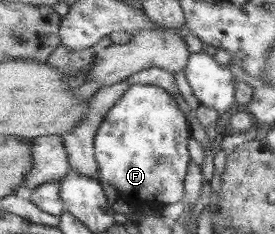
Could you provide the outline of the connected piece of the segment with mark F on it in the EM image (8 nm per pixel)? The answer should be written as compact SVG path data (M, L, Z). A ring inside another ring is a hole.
M136 84L111 108L95 139L96 160L99 164L99 183L111 184L123 201L133 206L147 201L153 208L182 202L186 194L186 179L192 166L189 154L191 130L179 105L159 86Z

